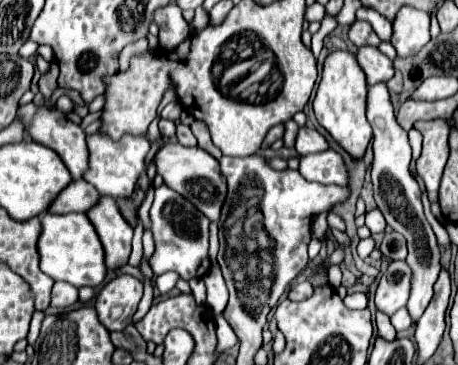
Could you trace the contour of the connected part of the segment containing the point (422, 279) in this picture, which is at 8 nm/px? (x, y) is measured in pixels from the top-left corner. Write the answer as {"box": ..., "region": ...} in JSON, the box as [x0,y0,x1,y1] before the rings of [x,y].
{"box":[366,85,440,321],"region":[[[372,85],[368,87],[368,111],[366,117],[374,129],[374,161],[372,161],[372,183],[374,183],[374,199],[378,203],[378,209],[382,211],[386,223],[402,233],[408,241],[408,257],[406,263],[414,269],[414,281],[412,281],[412,291],[410,291],[410,301],[408,301],[408,311],[412,315],[412,321],[418,321],[424,309],[428,307],[432,299],[432,287],[438,279],[440,273],[440,249],[434,237],[434,231],[430,223],[424,217],[422,201],[420,201],[420,187],[416,179],[410,175],[408,165],[412,159],[412,149],[408,143],[408,133],[396,123],[394,109],[390,103],[388,87],[386,85]]]}

